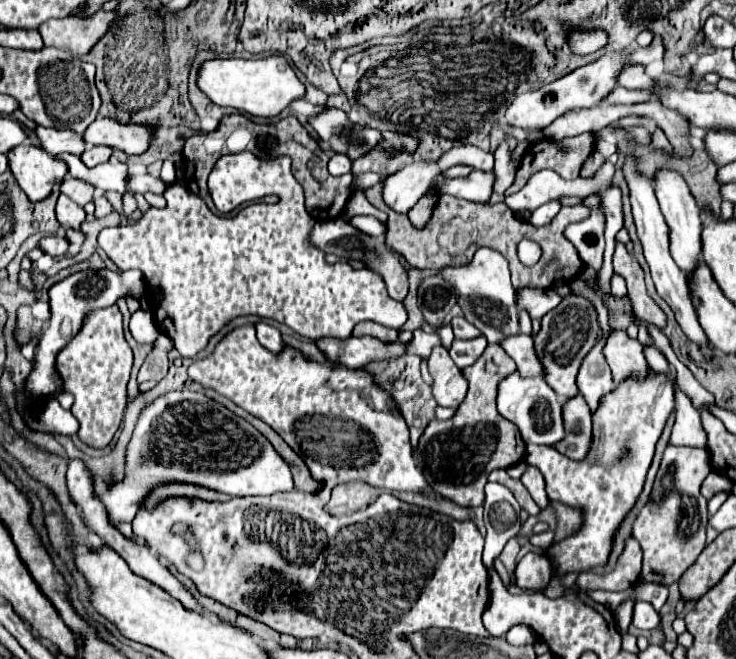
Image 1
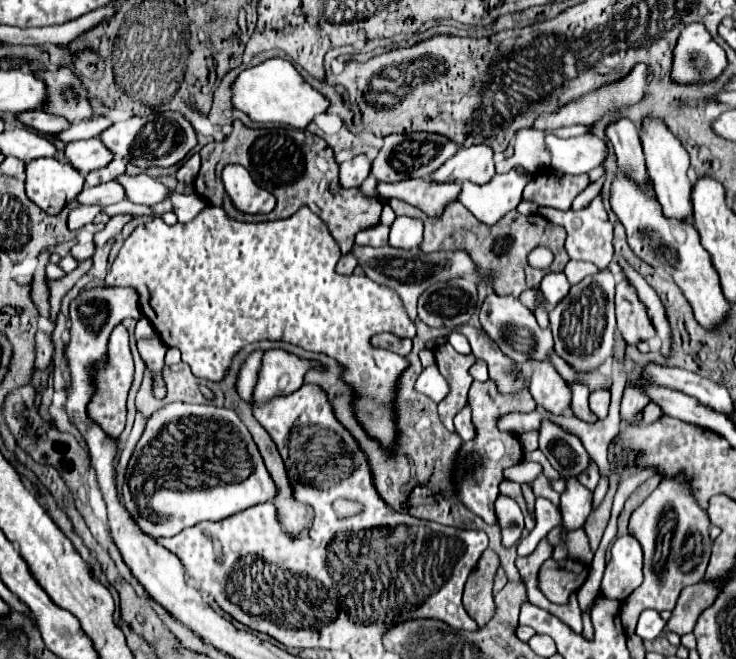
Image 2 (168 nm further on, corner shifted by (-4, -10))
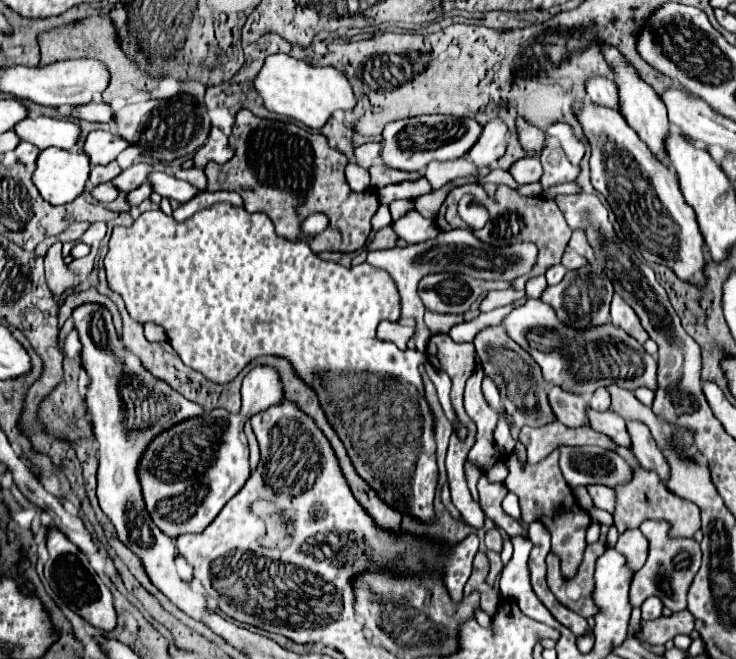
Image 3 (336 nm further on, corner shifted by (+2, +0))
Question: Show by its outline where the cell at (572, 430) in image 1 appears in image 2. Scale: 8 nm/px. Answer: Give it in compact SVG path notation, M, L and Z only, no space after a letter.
M590 460L590 468L588 468L586 472L582 472L582 476L578 476L578 480L580 480L586 488L590 488L590 490L596 488L598 478L600 478L600 472L598 472L598 466L594 464L594 460Z

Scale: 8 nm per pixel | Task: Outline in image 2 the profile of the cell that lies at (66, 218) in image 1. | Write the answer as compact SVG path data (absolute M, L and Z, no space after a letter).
M80 206L80 208L74 208L68 214L68 228L70 230L78 230L78 228L90 224L94 220L94 216L98 216L100 212L102 212L100 206Z

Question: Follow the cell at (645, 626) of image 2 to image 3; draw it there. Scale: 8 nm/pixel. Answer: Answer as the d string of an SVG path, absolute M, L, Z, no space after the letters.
M652 596L652 598L648 598L648 600L642 604L642 618L644 618L644 620L660 618L660 616L662 616L662 608L664 608L664 604L660 602L660 598Z

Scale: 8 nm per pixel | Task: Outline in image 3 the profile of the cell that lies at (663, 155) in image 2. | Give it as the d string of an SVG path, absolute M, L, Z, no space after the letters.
M602 44L600 52L614 72L614 82L618 86L618 98L620 98L620 114L624 116L628 126L632 126L636 130L636 134L646 142L646 146L656 154L656 158L660 162L668 162L668 156L666 156L666 150L664 150L664 140L668 136L668 116L666 116L662 98L654 92L652 86L648 86L640 78L636 68L624 58L624 54L620 54L620 50L616 50L614 46Z

